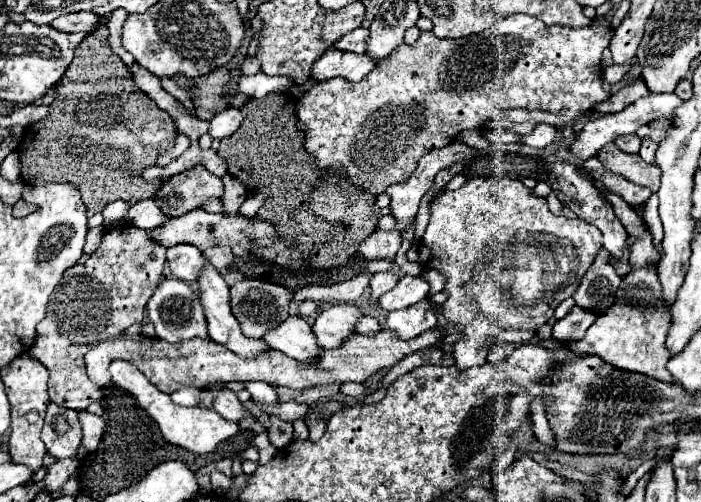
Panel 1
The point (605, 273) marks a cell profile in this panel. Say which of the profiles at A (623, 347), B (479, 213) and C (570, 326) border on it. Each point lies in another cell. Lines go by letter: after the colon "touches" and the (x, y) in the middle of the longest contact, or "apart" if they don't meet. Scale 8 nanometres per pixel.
A: touches (614, 301)
B: touches (591, 264)
C: touches (586, 309)

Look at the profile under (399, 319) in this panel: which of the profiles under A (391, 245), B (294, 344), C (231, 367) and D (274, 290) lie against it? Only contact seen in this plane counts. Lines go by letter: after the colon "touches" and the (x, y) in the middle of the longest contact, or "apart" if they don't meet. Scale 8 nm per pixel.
A: apart
B: apart
C: touches (407, 339)
D: apart

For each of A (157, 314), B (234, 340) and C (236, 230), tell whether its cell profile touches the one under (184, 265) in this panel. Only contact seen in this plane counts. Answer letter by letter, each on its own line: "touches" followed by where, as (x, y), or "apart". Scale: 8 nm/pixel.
A: touches (180, 279)
B: touches (199, 270)
C: touches (188, 244)

